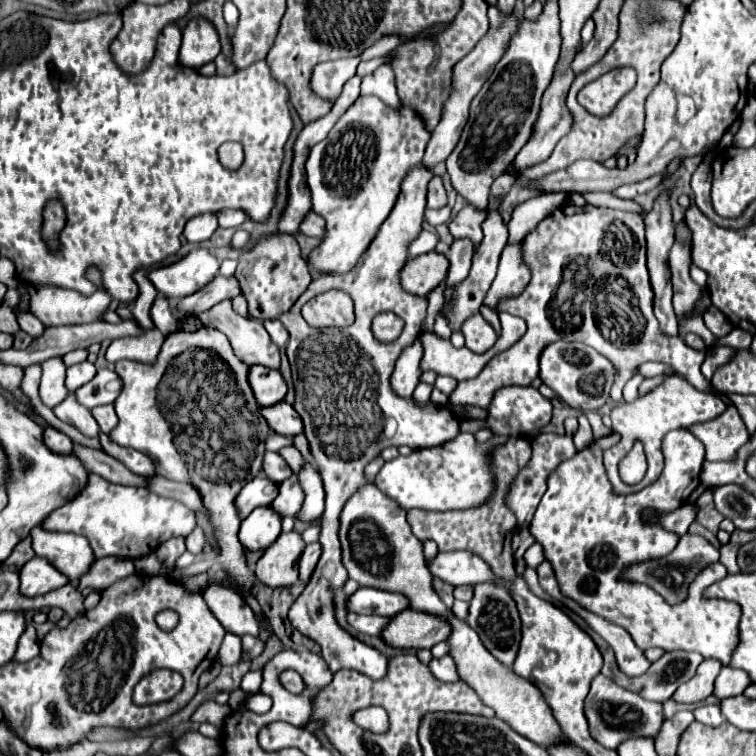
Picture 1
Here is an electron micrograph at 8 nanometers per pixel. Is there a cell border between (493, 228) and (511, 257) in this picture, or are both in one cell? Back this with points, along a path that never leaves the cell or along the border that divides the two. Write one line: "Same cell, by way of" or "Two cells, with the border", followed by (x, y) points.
Two cells, with the border (483, 306), (486, 293), (488, 293), (488, 289), (492, 286), (493, 280), (497, 275), (501, 252), (504, 250), (505, 244), (510, 241)

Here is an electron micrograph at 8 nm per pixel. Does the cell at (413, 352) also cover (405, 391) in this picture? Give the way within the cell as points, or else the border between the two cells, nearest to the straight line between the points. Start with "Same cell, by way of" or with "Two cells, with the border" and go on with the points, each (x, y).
Same cell, by way of (409, 372)

